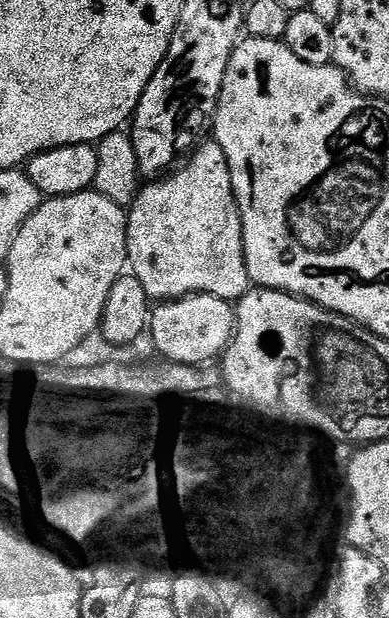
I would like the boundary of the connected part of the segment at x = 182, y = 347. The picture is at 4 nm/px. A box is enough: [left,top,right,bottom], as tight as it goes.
[147,294,236,367]

